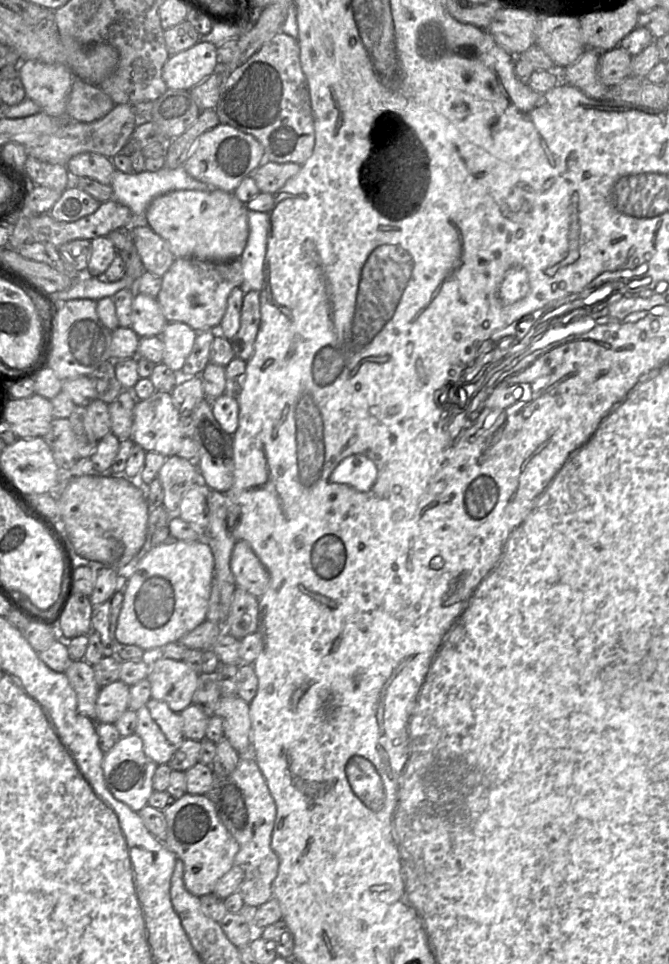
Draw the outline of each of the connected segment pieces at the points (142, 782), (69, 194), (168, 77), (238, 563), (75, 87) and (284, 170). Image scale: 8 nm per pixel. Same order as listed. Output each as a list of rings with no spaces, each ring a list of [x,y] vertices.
[[[137,734],[121,736],[116,744],[105,752],[103,759],[103,770],[108,788],[115,798],[136,812],[139,812],[149,802],[154,791],[153,776],[157,766],[158,764],[146,756],[143,741]]]
[[[70,185],[61,193],[60,198],[53,205],[49,214],[57,221],[74,222],[93,214],[100,204],[90,194],[75,185]]]
[[[198,41],[191,48],[169,55],[162,68],[162,79],[169,89],[191,90],[212,75],[218,64],[216,46]]]
[[[237,541],[231,555],[231,571],[237,588],[256,598],[261,597],[269,585],[269,573],[245,541]]]
[[[74,77],[66,105],[66,117],[90,123],[103,118],[115,106],[111,97],[98,85]]]
[[[264,160],[261,165],[254,170],[250,177],[256,183],[260,192],[273,194],[300,171],[301,166],[296,163],[275,163]]]

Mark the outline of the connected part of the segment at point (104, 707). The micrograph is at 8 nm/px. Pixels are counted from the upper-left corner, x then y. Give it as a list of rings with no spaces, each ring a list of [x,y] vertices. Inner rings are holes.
[[[118,680],[101,687],[96,700],[96,721],[114,724],[128,709],[130,686]]]

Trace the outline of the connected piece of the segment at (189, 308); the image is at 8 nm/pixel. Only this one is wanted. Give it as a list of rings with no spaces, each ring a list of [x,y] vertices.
[[[176,258],[169,270],[162,276],[161,289],[156,297],[167,322],[181,322],[196,332],[217,330],[226,312],[227,300],[231,291],[244,285],[240,259],[231,262],[210,262],[197,258]]]

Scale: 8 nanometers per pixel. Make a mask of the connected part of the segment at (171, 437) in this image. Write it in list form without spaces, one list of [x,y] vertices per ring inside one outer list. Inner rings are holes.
[[[156,391],[149,398],[136,401],[131,434],[131,439],[135,444],[138,444],[146,452],[153,451],[170,457],[177,455],[183,438],[181,416],[173,404],[171,393]]]

